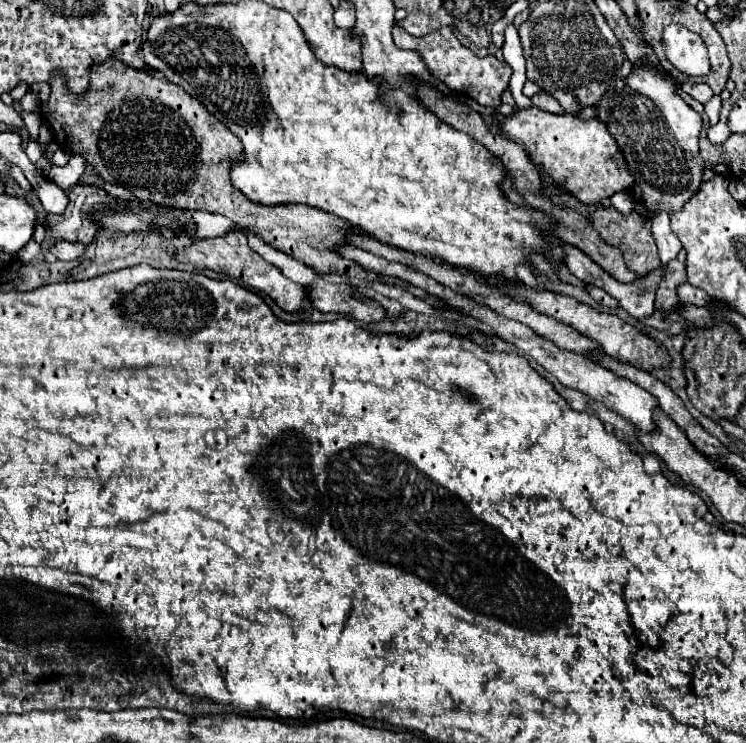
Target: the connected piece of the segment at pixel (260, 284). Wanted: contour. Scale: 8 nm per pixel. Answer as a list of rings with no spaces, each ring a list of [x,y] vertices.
[[[229,232],[225,236],[217,236],[217,238],[205,238],[205,240],[197,240],[193,246],[185,248],[183,252],[175,252],[175,250],[169,250],[171,254],[175,254],[177,260],[181,262],[191,262],[195,266],[201,266],[201,268],[209,268],[213,272],[223,272],[225,276],[229,276],[231,280],[237,280],[245,286],[251,286],[255,290],[261,290],[265,292],[267,296],[271,296],[279,308],[283,308],[285,312],[297,312],[301,310],[303,302],[309,298],[309,290],[307,286],[301,286],[293,280],[289,280],[287,276],[283,276],[283,272],[265,262],[257,252],[253,252],[247,244],[247,236],[243,232]]]

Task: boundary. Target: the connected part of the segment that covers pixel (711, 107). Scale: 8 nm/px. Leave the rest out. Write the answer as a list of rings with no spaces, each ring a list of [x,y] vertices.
[[[713,96],[707,104],[705,104],[705,112],[709,116],[709,122],[711,126],[715,126],[719,122],[719,112],[721,112],[721,98],[719,96]]]

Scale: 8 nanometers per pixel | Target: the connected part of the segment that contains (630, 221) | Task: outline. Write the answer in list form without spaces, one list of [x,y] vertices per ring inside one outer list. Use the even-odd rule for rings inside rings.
[[[611,206],[607,208],[599,208],[597,212],[591,214],[593,218],[593,226],[597,228],[597,232],[605,238],[607,244],[613,244],[617,248],[621,248],[623,252],[623,258],[625,258],[625,264],[637,272],[637,274],[647,274],[651,270],[655,270],[657,266],[661,266],[661,260],[657,256],[657,246],[653,242],[653,236],[651,236],[651,226],[649,226],[649,220],[645,220],[641,214],[637,212],[631,212],[625,216],[615,212]]]

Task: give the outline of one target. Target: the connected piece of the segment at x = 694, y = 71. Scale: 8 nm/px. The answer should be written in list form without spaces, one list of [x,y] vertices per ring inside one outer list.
[[[669,24],[663,30],[663,50],[667,60],[691,78],[707,76],[711,66],[703,38],[681,24]]]

